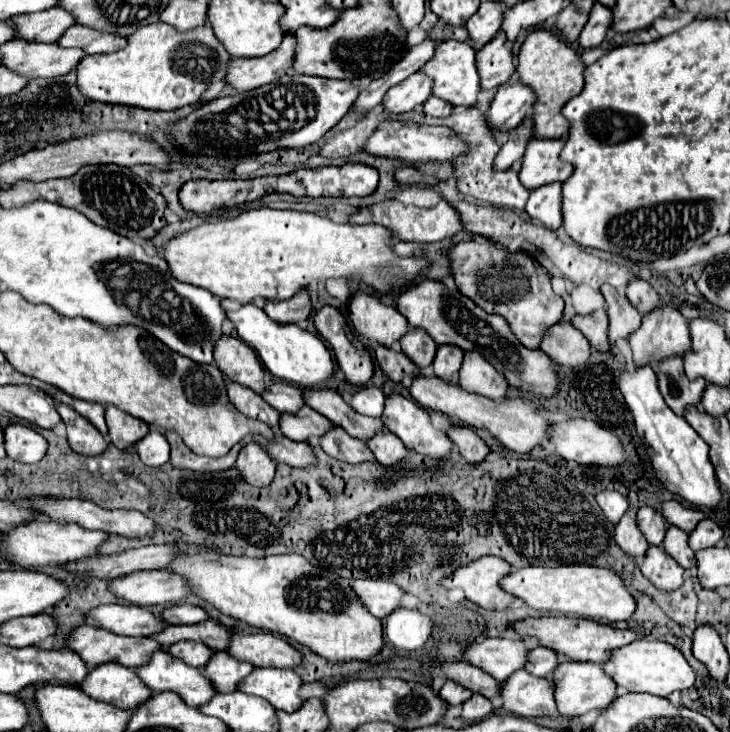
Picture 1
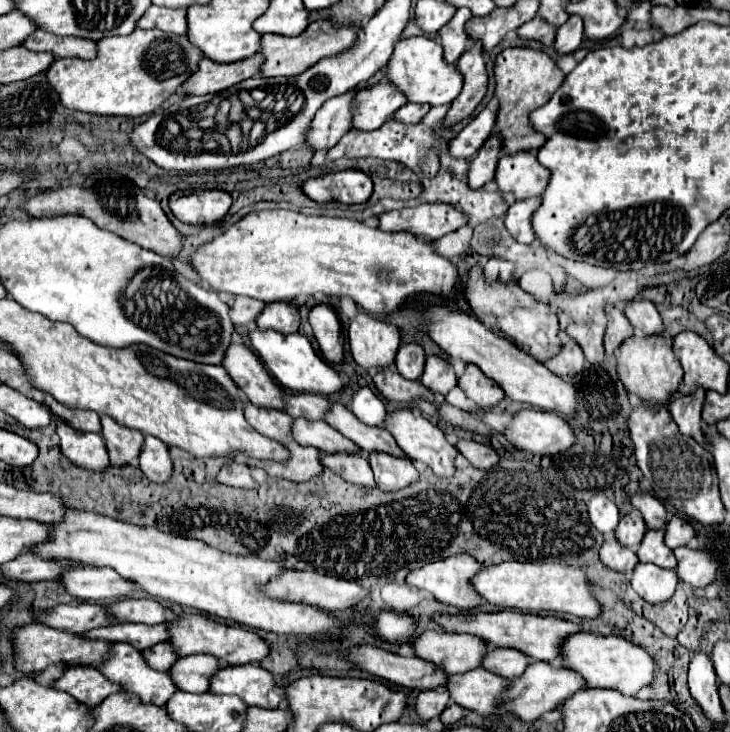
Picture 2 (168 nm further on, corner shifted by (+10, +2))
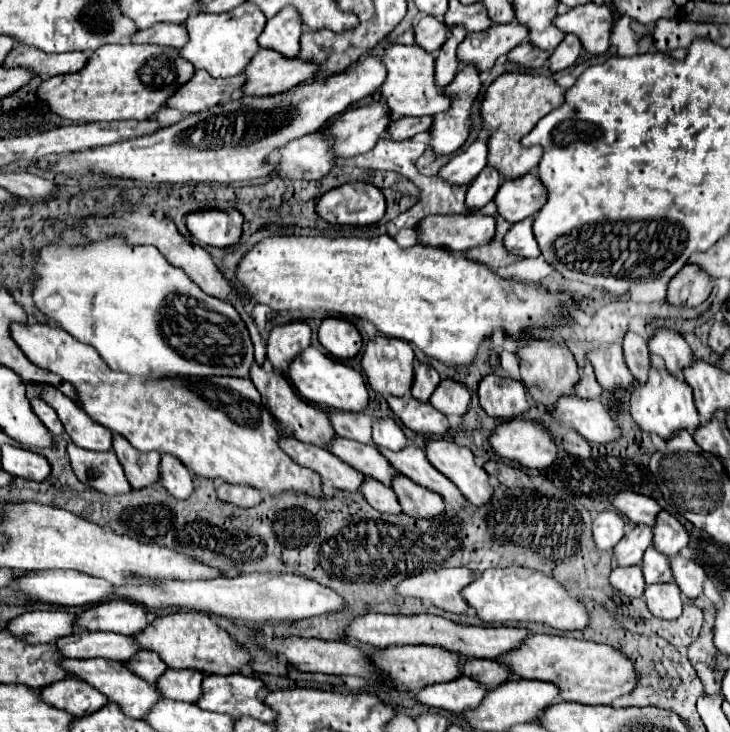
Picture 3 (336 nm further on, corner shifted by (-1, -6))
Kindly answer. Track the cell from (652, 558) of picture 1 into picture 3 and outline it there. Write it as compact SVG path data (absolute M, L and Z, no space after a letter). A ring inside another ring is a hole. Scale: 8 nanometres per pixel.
M652 584L644 590L650 612L664 620L674 620L682 614L682 594L676 584Z

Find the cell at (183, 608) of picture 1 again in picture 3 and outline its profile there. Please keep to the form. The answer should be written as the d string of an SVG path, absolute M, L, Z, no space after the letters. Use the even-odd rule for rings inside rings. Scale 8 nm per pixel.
M116 598L82 610L80 626L76 630L116 632L116 634L132 636L144 630L152 620L154 620L154 614L148 612L144 606Z

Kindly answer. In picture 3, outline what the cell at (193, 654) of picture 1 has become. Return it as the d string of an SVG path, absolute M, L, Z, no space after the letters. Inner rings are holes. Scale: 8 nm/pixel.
M140 650L140 654L136 654L136 658L130 658L128 662L124 662L136 676L144 678L146 682L156 682L160 678L160 674L166 670L166 664L160 660L160 656L156 656L150 650Z

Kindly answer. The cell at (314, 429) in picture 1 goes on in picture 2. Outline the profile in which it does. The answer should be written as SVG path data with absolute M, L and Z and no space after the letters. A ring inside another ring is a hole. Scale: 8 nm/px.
M305 418L293 420L293 438L303 446L315 446L323 452L357 452L359 448L341 436L327 422L311 422Z

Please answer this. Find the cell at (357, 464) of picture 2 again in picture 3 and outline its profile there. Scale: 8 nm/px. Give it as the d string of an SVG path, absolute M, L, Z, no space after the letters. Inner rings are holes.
M366 478L366 482L362 484L360 492L364 494L364 498L370 502L372 508L380 510L380 512L392 512L392 514L400 514L402 506L394 494L392 488L386 488L384 484L376 482L374 478Z

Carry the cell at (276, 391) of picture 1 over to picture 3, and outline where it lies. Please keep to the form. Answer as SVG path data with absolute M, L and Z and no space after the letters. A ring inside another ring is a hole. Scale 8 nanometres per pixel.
M332 412L330 414L330 422L336 430L336 434L340 434L342 438L348 440L356 440L356 442L372 442L372 424L374 418L370 414L344 414L344 412Z

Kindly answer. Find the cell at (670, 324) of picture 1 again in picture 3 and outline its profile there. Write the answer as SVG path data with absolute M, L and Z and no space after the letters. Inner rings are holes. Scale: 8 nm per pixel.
M650 368L646 384L634 384L630 414L644 432L658 434L662 440L672 438L672 434L678 430L696 430L700 426L700 416L696 414L692 388L684 380L670 376L666 370L656 368Z

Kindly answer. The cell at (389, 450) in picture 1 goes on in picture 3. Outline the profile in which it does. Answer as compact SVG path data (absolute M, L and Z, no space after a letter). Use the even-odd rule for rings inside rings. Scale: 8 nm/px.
M406 476L394 478L392 490L396 492L396 496L402 504L402 512L412 518L436 518L436 516L444 514L446 504L440 498L440 494L434 494L434 492L414 484Z

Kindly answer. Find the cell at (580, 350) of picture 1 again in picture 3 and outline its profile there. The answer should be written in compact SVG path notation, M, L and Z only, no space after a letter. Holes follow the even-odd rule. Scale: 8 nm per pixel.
M590 362L582 368L580 382L576 384L576 394L580 398L584 398L584 400L592 400L592 398L598 398L602 394L602 388L596 382L596 376L594 376L594 370L592 370L592 364Z

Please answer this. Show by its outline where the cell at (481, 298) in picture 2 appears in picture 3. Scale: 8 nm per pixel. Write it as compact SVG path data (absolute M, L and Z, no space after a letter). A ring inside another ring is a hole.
M524 342L520 356L520 380L524 382L528 396L532 402L540 408L552 408L558 398L574 394L574 386L580 378L578 366L574 356L568 352L568 348L552 342Z

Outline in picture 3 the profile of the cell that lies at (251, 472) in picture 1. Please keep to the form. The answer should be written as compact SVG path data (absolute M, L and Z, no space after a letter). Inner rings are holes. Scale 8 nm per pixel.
M220 484L218 490L218 500L240 506L240 508L252 508L262 502L260 490L254 490L250 486L234 486L234 484Z

